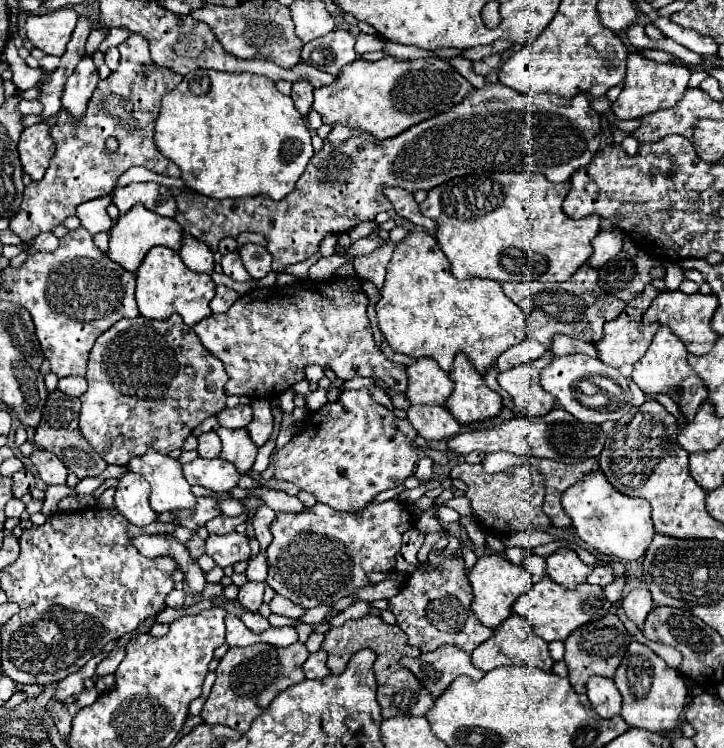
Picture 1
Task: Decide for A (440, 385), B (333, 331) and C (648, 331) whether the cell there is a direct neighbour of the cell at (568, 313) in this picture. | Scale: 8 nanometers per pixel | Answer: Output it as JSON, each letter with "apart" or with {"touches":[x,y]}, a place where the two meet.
{"A":"apart","B":"apart","C":{"touches":[609,321]}}

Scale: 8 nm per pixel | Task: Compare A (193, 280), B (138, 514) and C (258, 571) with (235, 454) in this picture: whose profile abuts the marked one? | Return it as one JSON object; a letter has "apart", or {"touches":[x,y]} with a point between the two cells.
{"A":"apart","B":"apart","C":"apart"}

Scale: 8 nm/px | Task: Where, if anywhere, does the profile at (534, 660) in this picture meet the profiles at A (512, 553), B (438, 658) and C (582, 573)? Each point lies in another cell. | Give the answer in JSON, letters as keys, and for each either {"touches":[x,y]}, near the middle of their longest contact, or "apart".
{"A":"apart","B":{"touches":[475,666]},"C":"apart"}

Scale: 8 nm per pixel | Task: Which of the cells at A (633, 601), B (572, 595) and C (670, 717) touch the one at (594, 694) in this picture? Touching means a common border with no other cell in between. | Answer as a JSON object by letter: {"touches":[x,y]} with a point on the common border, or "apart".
{"A":"apart","B":"apart","C":{"touches":[619,694]}}

